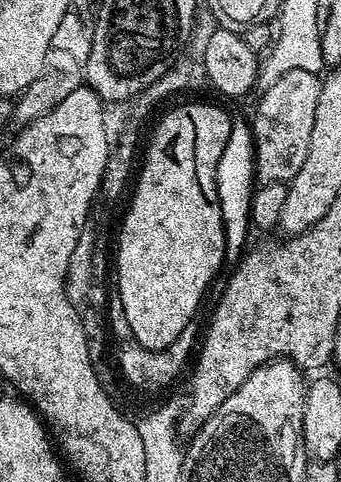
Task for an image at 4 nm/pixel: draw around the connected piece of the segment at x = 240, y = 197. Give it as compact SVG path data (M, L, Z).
M237 116L232 119L229 139L225 142L225 149L217 162L217 194L225 232L226 263L238 263L248 245L246 242L249 232L251 233L251 202L256 180L255 142L252 140L250 123Z

